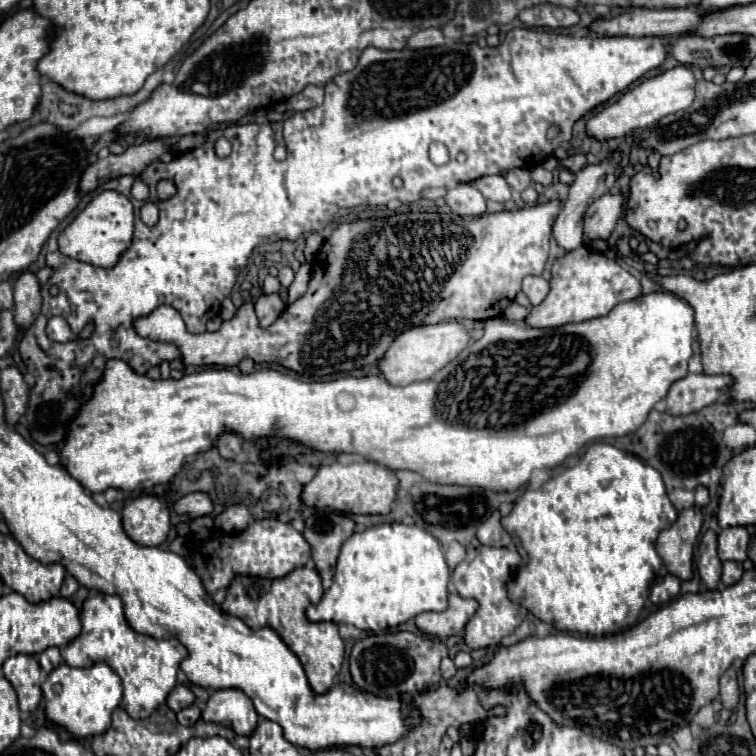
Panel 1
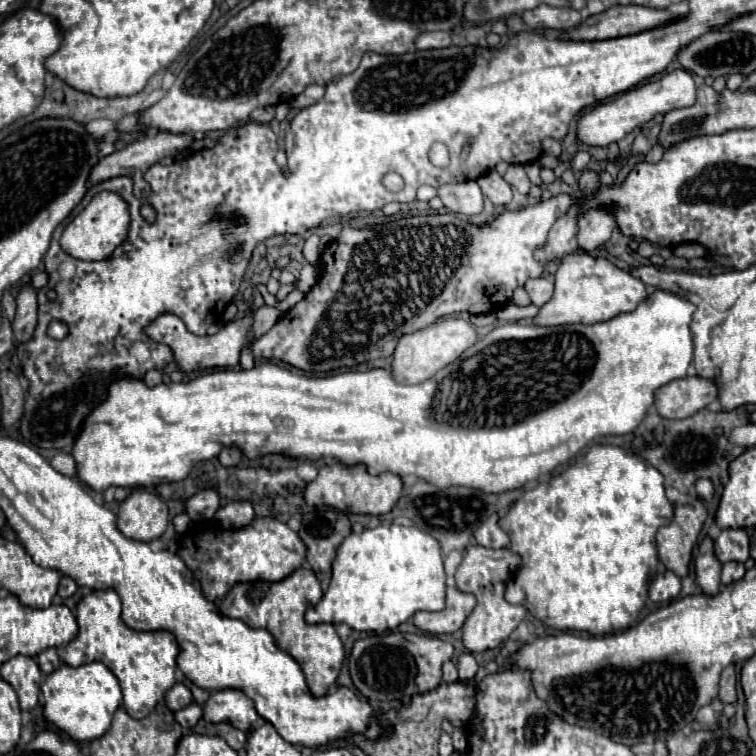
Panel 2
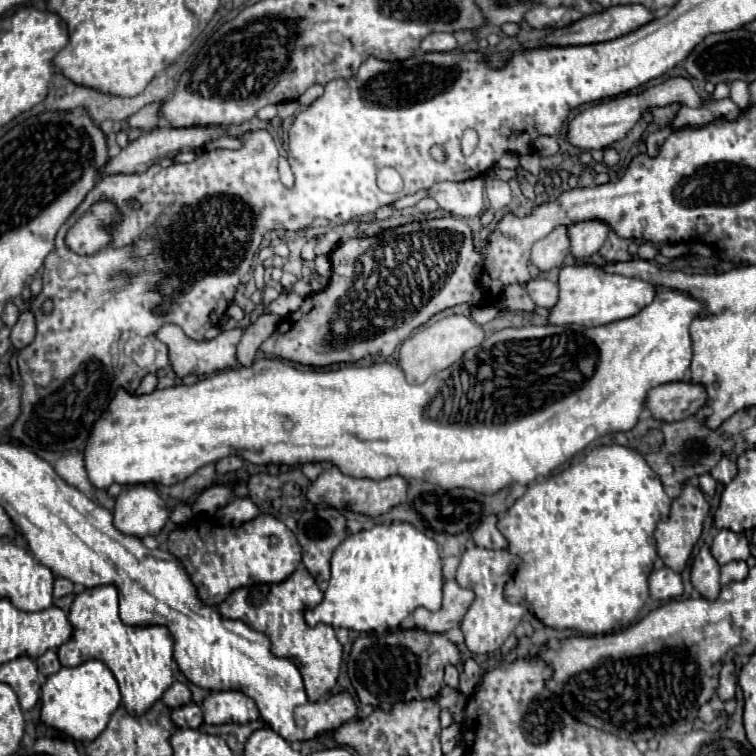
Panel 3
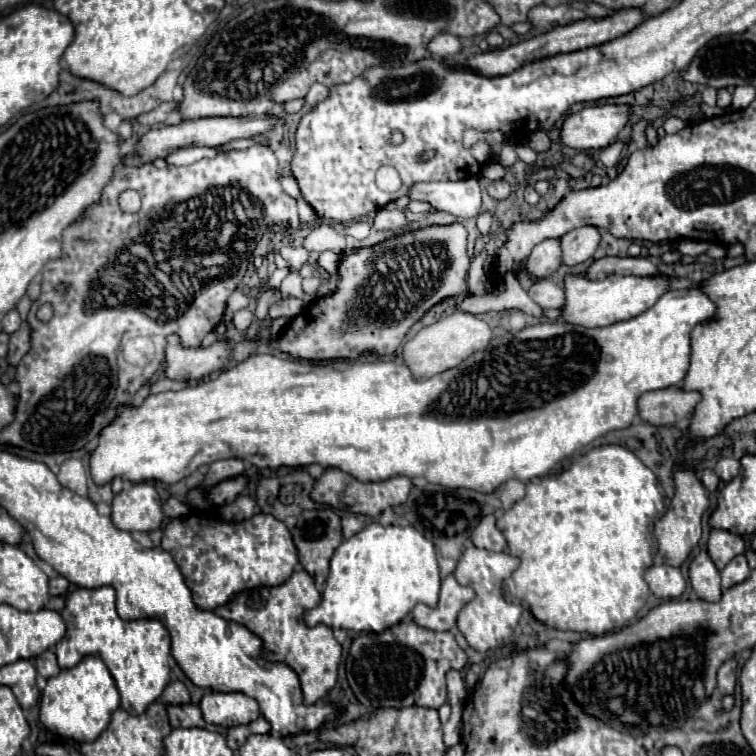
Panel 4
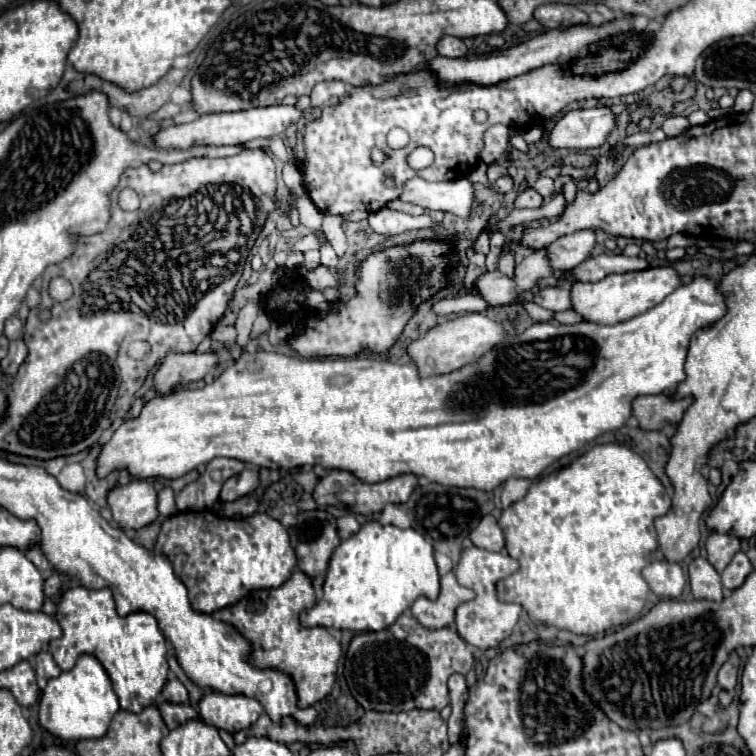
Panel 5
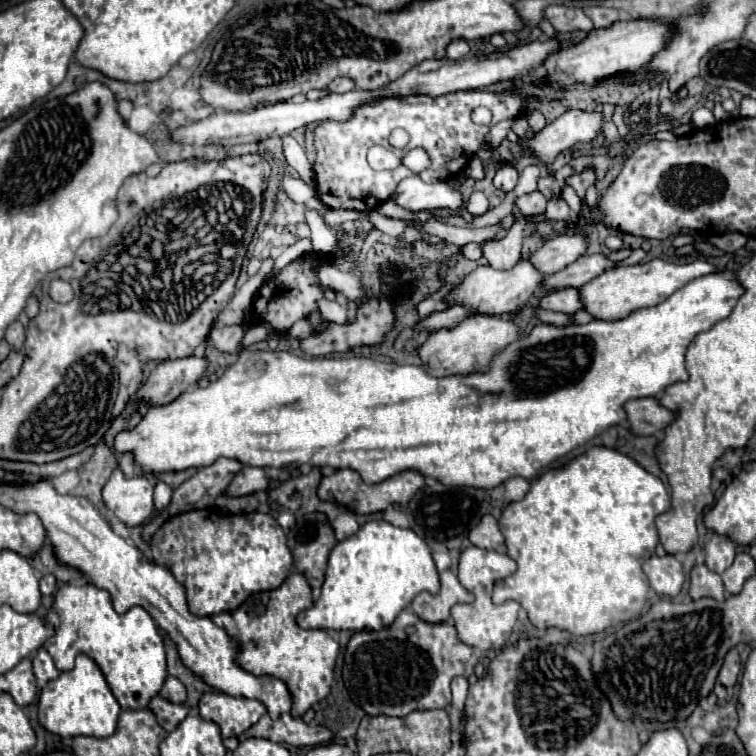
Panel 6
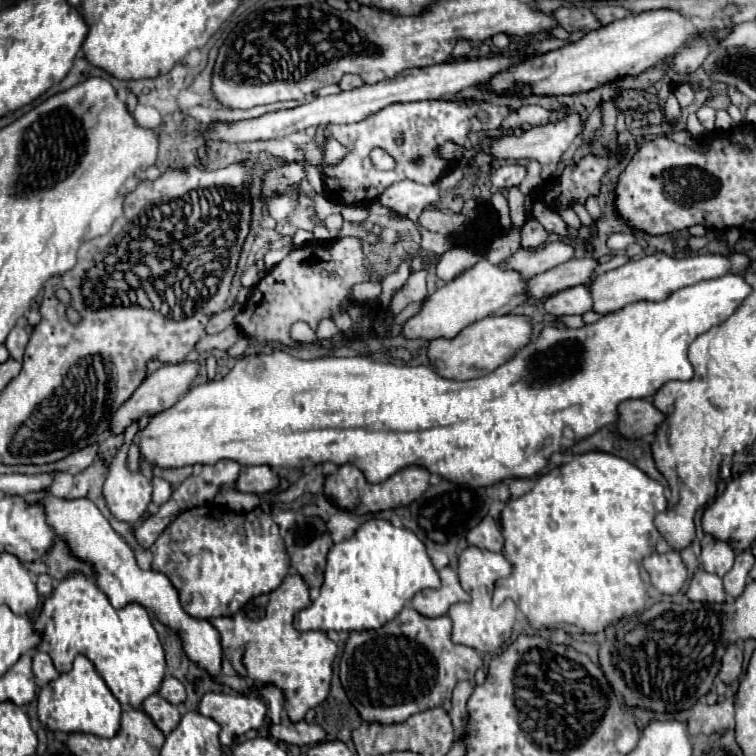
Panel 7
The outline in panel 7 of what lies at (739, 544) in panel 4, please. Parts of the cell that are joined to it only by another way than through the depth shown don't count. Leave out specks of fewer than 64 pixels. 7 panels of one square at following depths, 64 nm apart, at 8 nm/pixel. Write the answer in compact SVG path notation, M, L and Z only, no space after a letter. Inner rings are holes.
M706 538L702 542L700 562L702 562L702 568L706 572L724 576L734 564L734 550L730 548L728 542L722 542L716 538Z

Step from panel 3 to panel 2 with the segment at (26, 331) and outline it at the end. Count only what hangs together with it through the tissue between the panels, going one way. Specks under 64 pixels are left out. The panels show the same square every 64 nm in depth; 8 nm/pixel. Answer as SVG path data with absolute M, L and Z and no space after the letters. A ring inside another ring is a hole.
M32 284L20 286L16 294L16 316L12 320L14 336L18 342L26 342L32 338L34 328L36 328L36 318L38 318L38 302L36 302L36 290Z

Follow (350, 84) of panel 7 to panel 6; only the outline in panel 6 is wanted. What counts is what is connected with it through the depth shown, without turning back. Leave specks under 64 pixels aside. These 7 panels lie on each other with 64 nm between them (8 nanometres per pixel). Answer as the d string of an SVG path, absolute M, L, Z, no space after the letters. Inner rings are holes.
M334 78L330 84L324 86L324 90L326 90L326 94L344 94L344 92L350 92L352 86L354 86L354 82L348 78Z

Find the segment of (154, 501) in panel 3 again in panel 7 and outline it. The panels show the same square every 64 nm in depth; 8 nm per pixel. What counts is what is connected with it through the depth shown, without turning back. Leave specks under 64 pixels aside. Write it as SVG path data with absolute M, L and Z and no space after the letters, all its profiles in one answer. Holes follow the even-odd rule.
M132 422L124 432L124 444L118 450L116 458L110 462L110 472L104 482L104 500L110 512L122 520L122 522L138 522L146 516L150 496L152 496L152 484L146 476L132 474L126 468L126 452L132 442L132 436L138 430L138 422Z

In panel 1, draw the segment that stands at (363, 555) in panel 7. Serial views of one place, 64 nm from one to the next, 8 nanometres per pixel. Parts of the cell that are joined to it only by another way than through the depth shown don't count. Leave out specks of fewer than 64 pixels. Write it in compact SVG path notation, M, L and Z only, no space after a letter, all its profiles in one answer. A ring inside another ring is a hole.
M380 524L352 534L338 556L334 584L318 604L308 608L312 622L344 622L376 634L396 628L422 612L442 612L448 606L450 570L440 542L418 526Z

